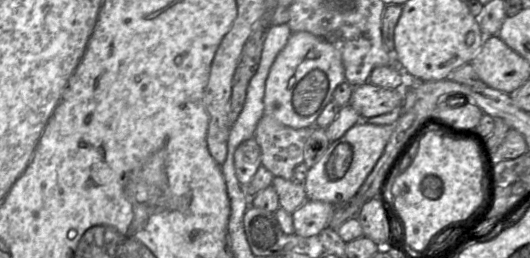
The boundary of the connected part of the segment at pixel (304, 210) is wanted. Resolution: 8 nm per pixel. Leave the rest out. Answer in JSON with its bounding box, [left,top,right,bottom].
[292,200,335,239]

